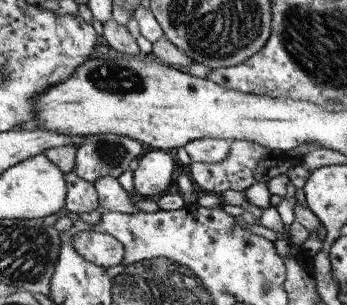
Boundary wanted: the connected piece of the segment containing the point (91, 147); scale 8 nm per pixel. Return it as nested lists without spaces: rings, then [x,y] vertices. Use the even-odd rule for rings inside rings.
[[[92,135],[87,137],[76,151],[73,172],[79,180],[91,184],[95,184],[97,178],[105,176],[117,179],[130,169],[130,164],[135,158],[141,160],[147,150],[137,140],[122,135]]]

